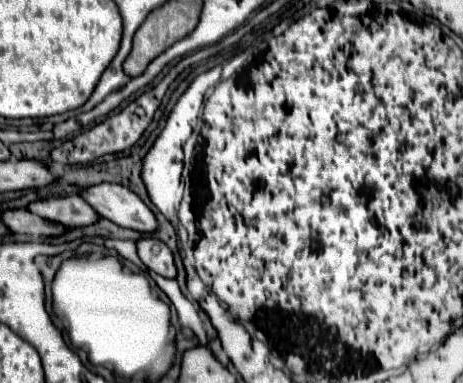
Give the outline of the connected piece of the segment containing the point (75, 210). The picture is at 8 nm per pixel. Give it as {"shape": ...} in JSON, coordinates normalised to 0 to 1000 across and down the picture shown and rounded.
{"shape":[[[145,512],[145,517],[102,517],[102,522],[80,522],[63,533],[63,554],[114,574],[123,585],[140,585],[153,595],[179,595],[197,590],[218,564],[210,548],[201,548],[175,512]]]}

